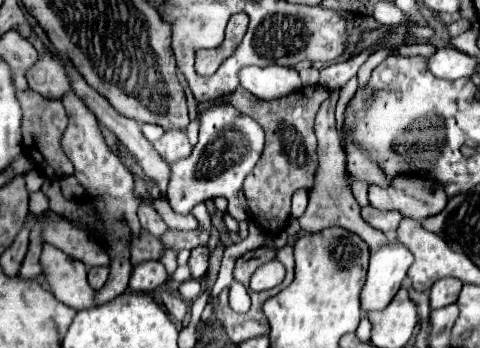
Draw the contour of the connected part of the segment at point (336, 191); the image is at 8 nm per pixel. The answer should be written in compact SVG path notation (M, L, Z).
M338 92L330 94L330 100L326 100L318 114L316 114L316 138L318 138L318 172L316 172L316 186L312 186L310 190L310 198L308 198L308 208L306 212L298 218L302 230L306 232L320 232L324 228L330 226L342 226L354 234L358 234L368 246L370 250L376 250L380 244L384 244L384 240L388 240L382 232L374 230L372 226L368 226L362 216L360 216L360 206L352 196L350 190L350 176L346 170L346 154L340 148L340 140L338 140L338 132L336 132L336 122L334 122L334 108L338 102Z

